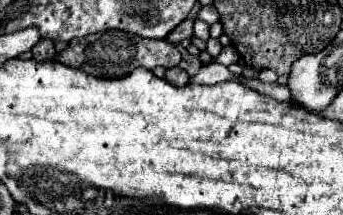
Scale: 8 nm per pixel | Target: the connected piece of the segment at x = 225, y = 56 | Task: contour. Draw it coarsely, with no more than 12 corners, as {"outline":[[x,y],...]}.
{"outline":[[231,44],[223,47],[219,56],[213,62],[221,63],[228,67],[236,63],[240,56]]}

